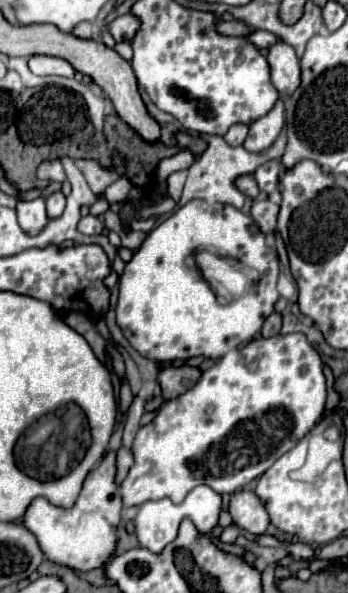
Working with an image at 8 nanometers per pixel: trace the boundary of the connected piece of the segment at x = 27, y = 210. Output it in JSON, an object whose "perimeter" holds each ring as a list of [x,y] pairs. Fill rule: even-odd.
{"perimeter":[[[36,198],[30,202],[18,202],[16,212],[18,212],[18,224],[26,234],[32,234],[32,236],[40,234],[48,224],[44,198]]]}

